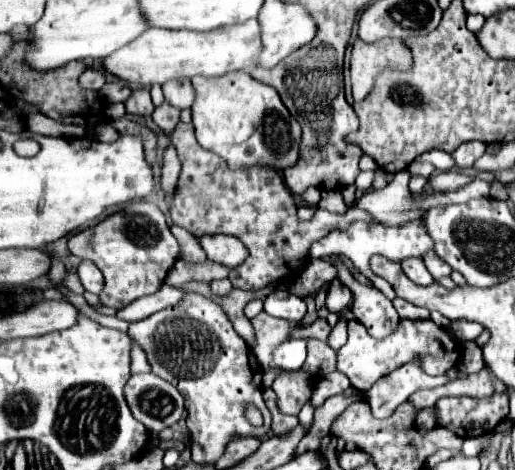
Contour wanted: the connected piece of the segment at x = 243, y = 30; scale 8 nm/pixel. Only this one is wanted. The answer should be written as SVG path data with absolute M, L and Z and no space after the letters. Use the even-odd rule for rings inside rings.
M249 19L241 25L225 25L225 27L217 27L213 31L201 31L201 33L193 33L193 31L167 31L167 29L145 29L143 35L139 35L135 41L127 43L127 47L121 47L119 51L107 55L105 59L101 59L101 69L111 73L113 77L117 77L119 81L127 83L127 85L135 85L135 87L151 87L153 83L163 85L167 81L173 79L193 79L195 75L201 77L219 77L231 71L241 71L251 67L251 59L259 53L261 47L261 31L259 31L259 23L257 19Z

